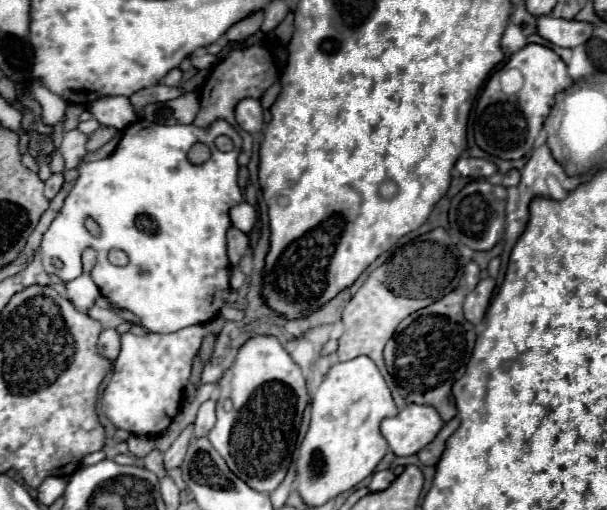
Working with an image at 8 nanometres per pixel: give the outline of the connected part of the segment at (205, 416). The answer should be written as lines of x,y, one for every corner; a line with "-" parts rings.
207,400
201,404
195,420
195,438
207,436
209,430
215,426
215,400

